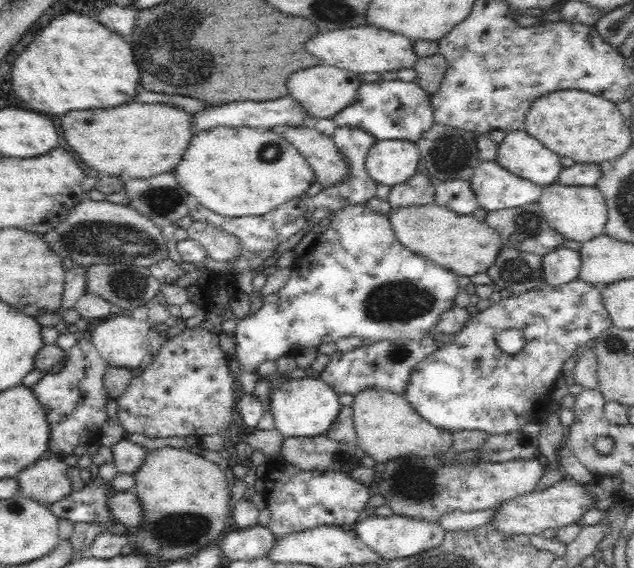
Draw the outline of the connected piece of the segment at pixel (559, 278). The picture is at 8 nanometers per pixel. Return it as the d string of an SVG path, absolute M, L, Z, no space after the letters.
M560 247L541 257L541 276L548 285L572 282L579 275L581 256L578 250Z

